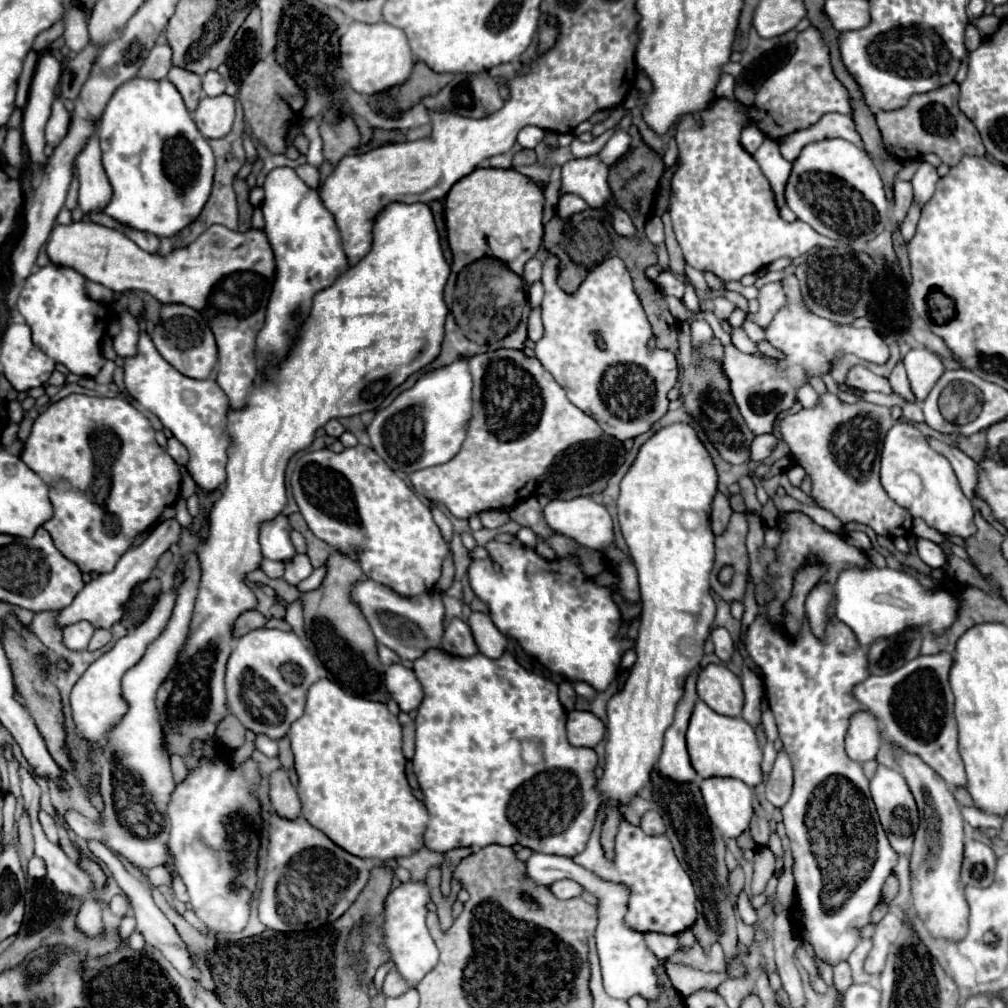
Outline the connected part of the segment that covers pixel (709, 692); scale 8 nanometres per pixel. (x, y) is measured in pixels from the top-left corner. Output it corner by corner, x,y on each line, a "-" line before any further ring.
709,664
701,668
697,678
697,694
717,714
741,716
745,702
741,680
723,664

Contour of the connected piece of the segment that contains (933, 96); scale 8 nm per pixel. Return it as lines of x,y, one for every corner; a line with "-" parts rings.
951,82
933,92
911,96
909,104
905,108
899,108
897,112
881,112
881,116
877,116
877,126
883,134
883,144
891,152
891,156
897,160
907,160
919,158
927,152
935,152
947,166
955,166
965,154
985,156
981,136
973,122
957,108
957,98
959,86

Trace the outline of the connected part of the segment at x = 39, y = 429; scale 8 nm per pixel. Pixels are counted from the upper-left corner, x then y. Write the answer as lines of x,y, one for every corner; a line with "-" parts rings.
71,394
51,404
31,428
21,460
41,476
49,488
53,516
43,524
51,534
57,550
75,562
83,574
111,572
117,560
131,548
133,538
149,530
161,512
179,498
181,476
177,462
155,442
151,422
123,398
91,398

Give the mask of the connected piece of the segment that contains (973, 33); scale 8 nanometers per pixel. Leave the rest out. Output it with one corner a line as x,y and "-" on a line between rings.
967,26
967,32
965,32
965,46
967,46
967,50
971,52
971,50
975,50
979,44
981,44
981,34
977,32
977,28

